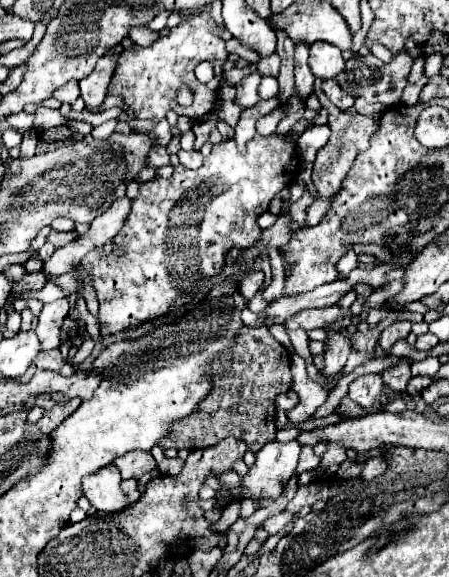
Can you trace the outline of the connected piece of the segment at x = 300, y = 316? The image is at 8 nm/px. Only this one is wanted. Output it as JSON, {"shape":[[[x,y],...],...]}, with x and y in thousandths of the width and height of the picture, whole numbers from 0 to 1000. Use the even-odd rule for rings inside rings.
{"shape":[[[737,529],[737,532],[715,532],[715,536],[675,536],[666,542],[657,542],[653,549],[644,549],[635,556],[635,567],[648,574],[648,570],[706,570],[706,567],[719,567],[728,560],[746,560],[755,546],[777,546],[777,539],[759,539],[751,529]]]}

